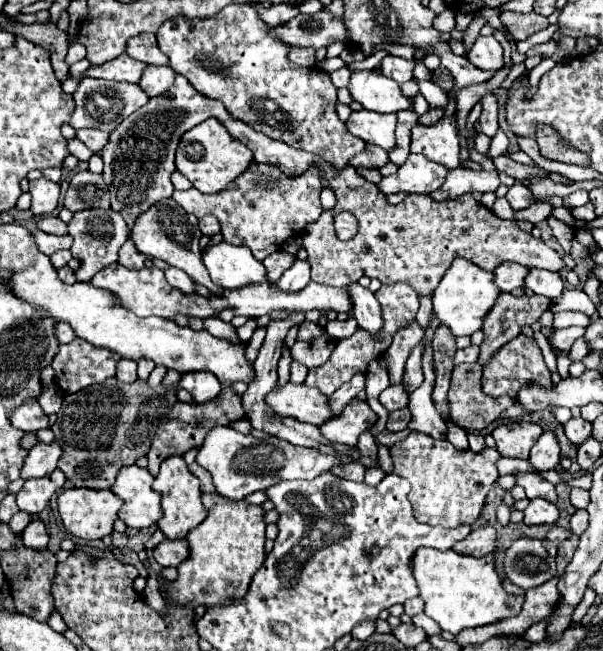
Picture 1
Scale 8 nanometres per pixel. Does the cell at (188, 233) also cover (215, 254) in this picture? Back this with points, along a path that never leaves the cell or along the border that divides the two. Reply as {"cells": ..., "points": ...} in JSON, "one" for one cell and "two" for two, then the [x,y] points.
{"cells":"two","points":[[202,250],[200,261],[207,268],[211,280],[222,289]]}

